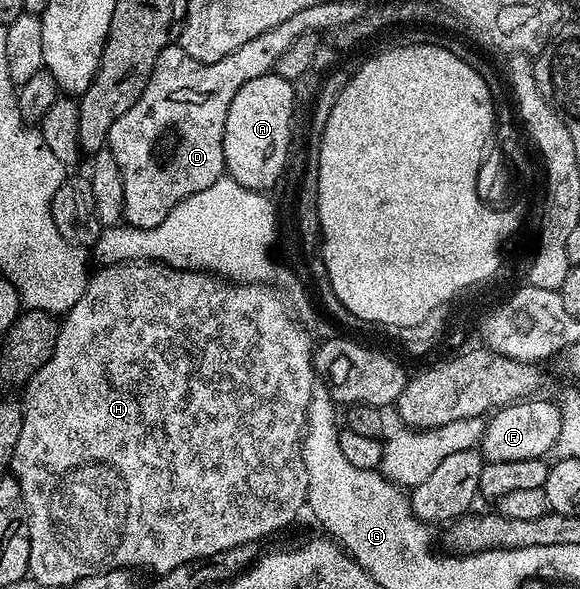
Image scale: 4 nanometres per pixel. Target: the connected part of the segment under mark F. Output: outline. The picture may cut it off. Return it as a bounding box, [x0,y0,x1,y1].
[480,396,560,462]

